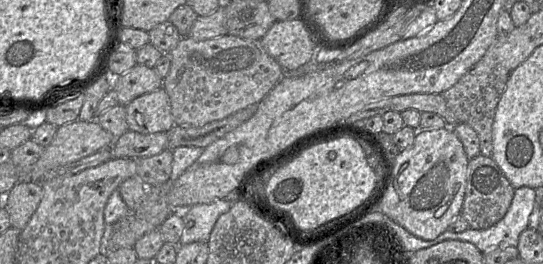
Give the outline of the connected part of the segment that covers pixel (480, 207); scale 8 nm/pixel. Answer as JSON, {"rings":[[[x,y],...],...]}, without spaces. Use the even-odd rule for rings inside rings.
{"rings":[[[479,154],[470,159],[468,163],[461,216],[466,219],[471,229],[487,229],[505,216],[513,200],[514,191],[515,188],[510,184],[493,158]]]}

